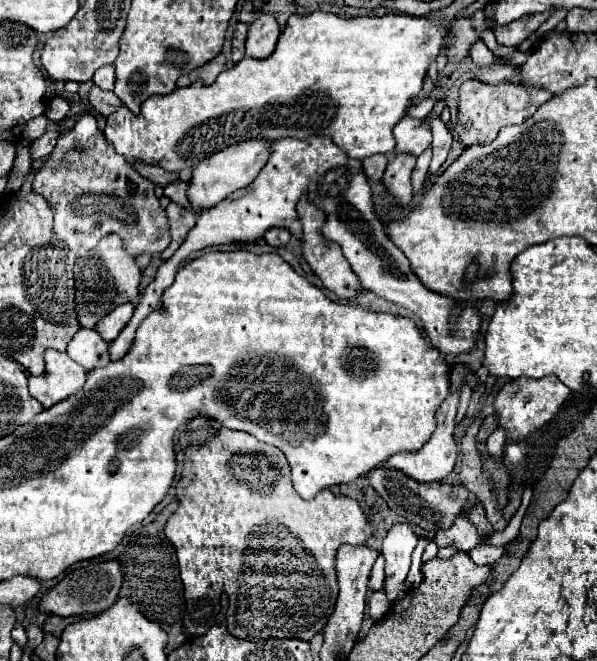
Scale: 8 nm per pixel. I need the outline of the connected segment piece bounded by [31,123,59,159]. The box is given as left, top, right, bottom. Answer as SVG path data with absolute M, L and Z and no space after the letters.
M49 123L47 125L47 131L39 139L33 141L33 147L31 147L33 159L43 157L43 155L49 155L55 149L57 139L59 139L59 123Z

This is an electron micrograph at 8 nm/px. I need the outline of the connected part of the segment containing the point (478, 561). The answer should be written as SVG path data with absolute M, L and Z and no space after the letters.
M479 545L475 547L469 557L473 559L475 565L493 565L501 555L503 555L505 547L491 547L491 545Z

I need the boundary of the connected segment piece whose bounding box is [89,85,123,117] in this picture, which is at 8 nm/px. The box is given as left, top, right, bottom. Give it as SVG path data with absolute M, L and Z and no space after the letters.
M93 85L93 89L91 89L89 101L91 101L91 105L95 107L95 111L97 111L99 115L103 115L103 117L107 117L107 115L111 115L113 111L117 111L119 107L123 107L121 99L119 99L117 95L113 95L113 91L103 91L103 89L95 87L95 85Z

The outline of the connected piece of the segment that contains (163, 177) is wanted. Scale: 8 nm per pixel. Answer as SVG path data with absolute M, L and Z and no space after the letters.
M139 163L135 169L137 169L145 179L149 179L151 183L161 185L161 187L165 187L165 185L169 185L169 183L173 183L173 181L179 179L177 173L167 173L167 171L163 171L161 167L157 167L157 165L145 165L145 163Z

